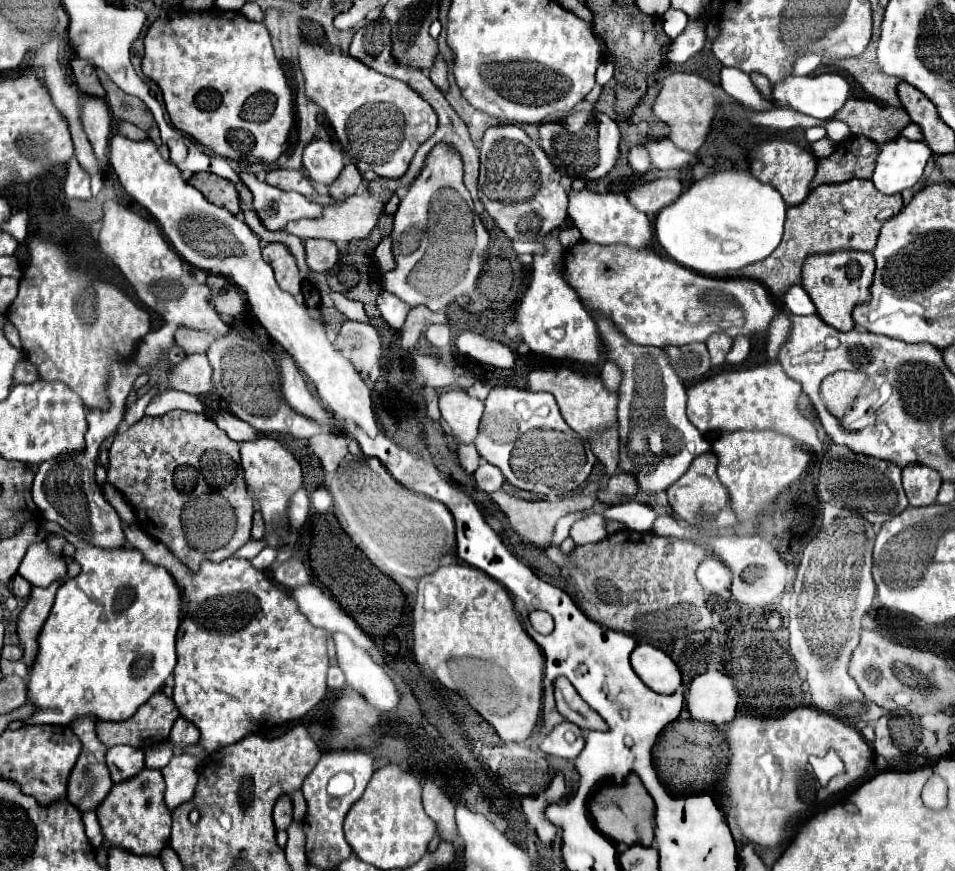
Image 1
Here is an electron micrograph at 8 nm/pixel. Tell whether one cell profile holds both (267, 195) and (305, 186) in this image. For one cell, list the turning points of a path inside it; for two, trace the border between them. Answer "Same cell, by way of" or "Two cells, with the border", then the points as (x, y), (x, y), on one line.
Two cells, with the border (264, 179), (267, 181), (267, 184), (270, 184), (271, 186), (276, 186), (281, 190), (298, 192), (303, 196), (311, 198)

